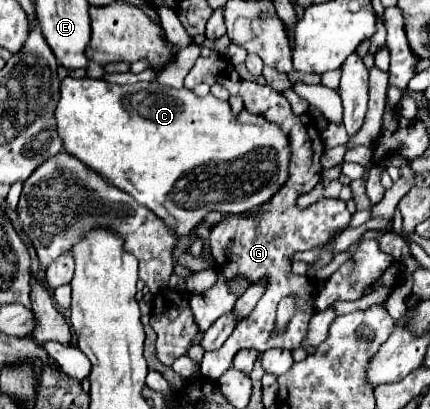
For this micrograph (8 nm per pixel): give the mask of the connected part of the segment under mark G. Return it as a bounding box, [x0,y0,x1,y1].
[190,80,350,380]

